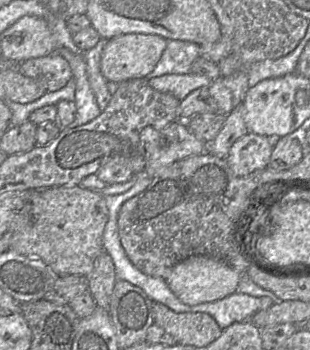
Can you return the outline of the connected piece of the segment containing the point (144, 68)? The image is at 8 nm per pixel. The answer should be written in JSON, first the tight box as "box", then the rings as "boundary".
{"box":[100,34,167,84],"boundary":[[[122,34],[106,41],[100,68],[107,81],[117,84],[145,78],[157,65],[167,40],[153,34]]]}

